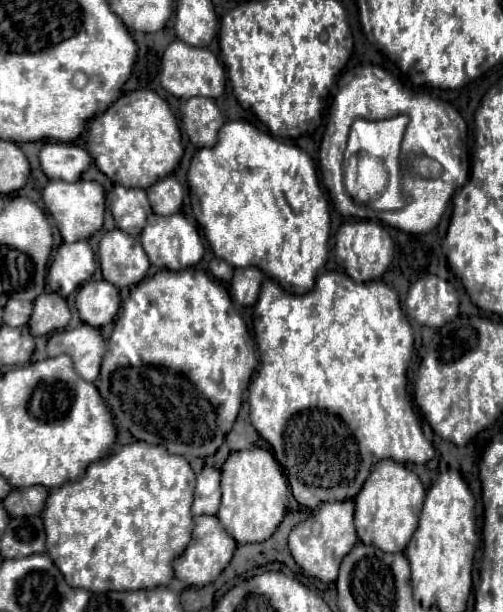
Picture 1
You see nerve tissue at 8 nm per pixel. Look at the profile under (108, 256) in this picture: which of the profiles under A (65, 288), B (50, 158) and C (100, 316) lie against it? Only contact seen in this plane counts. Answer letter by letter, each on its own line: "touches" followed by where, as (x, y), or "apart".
A: touches (97, 260)
B: apart
C: touches (112, 284)

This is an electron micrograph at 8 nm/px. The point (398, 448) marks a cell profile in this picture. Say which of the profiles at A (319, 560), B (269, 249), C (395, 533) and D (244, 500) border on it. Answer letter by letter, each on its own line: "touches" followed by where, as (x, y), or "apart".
A: touches (331, 501)
B: touches (290, 292)
C: touches (372, 470)
D: touches (283, 473)

